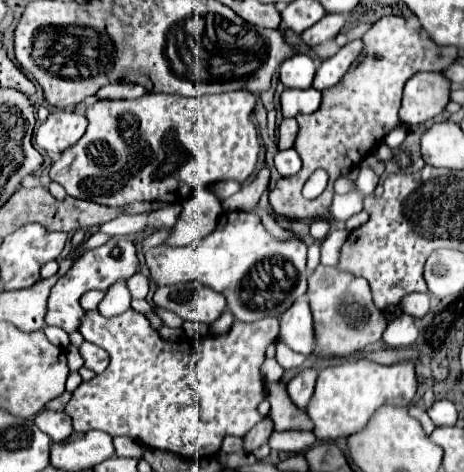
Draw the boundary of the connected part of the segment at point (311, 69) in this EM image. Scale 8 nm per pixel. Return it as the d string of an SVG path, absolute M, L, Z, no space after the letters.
M293 55L283 61L279 81L291 89L309 89L315 77L315 65L309 55Z

